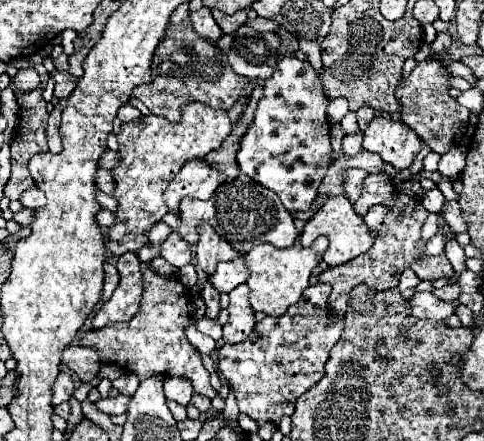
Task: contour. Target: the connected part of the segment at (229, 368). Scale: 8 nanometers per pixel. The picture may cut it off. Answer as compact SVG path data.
M320 282L316 286L308 286L306 294L302 294L302 302L298 302L298 306L292 306L284 316L278 318L266 316L264 320L256 322L254 332L244 342L224 344L218 350L220 376L226 378L226 382L232 386L240 412L256 418L258 424L264 422L278 424L284 416L292 416L298 396L308 392L324 376L324 364L344 328L344 318L336 318L330 312L328 296L330 296L330 284Z

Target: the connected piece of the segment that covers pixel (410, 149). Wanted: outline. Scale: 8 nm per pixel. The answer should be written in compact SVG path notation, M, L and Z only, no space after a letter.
M376 116L364 130L364 150L378 154L396 170L406 170L422 148L420 136L402 122Z

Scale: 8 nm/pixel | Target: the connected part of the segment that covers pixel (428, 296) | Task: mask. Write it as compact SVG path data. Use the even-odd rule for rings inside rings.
M416 292L410 300L410 308L416 318L430 318L430 320L446 320L450 318L456 308L460 306L460 300L444 302L436 298L432 292Z

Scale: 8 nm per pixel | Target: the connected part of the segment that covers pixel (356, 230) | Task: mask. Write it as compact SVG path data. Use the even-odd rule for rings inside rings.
M334 196L334 198L328 198L322 204L322 208L316 212L316 216L306 222L304 232L300 236L300 244L312 246L312 242L322 234L328 236L328 240L330 240L330 246L324 254L324 262L328 262L330 266L346 264L346 262L354 260L356 256L360 256L362 252L368 252L368 248L374 244L374 236L370 234L364 218L354 212L354 208L352 208L352 204L348 202L346 196Z

